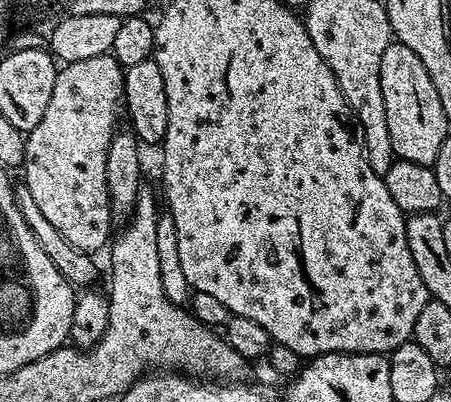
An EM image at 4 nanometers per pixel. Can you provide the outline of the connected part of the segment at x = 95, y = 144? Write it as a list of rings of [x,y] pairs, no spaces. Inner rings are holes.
[[[110,54],[63,64],[56,71],[53,94],[49,97],[45,115],[41,117],[41,122],[37,122],[37,126],[33,126],[31,132],[26,133],[22,183],[26,184],[29,194],[33,194],[37,210],[45,214],[46,220],[59,231],[61,238],[88,254],[95,254],[103,243],[104,247],[112,235],[113,217],[105,182],[105,154],[109,154],[109,142],[120,127],[119,116],[121,120],[121,109],[124,107],[124,71]]]

